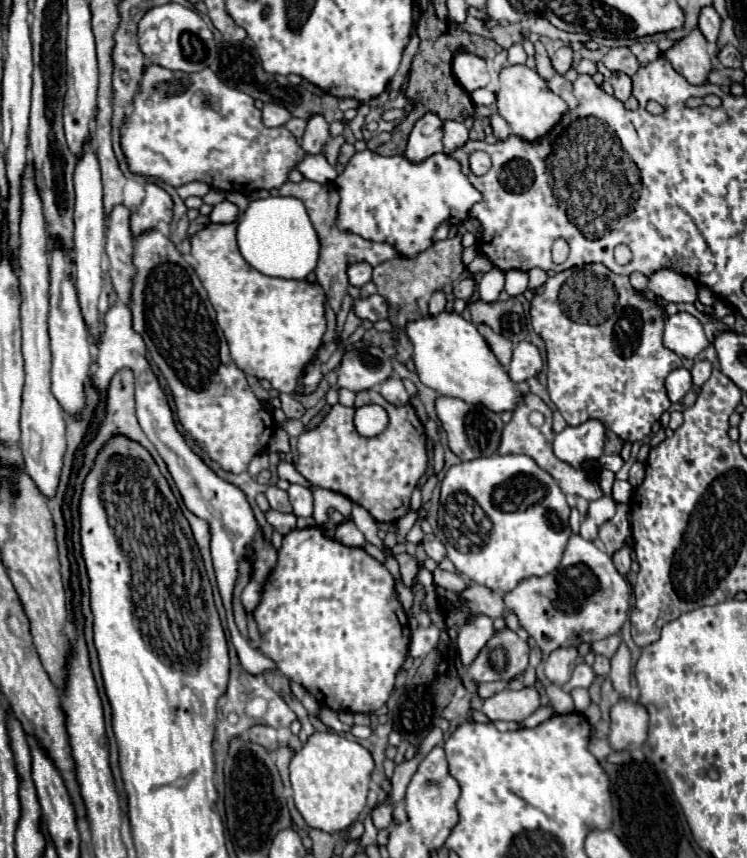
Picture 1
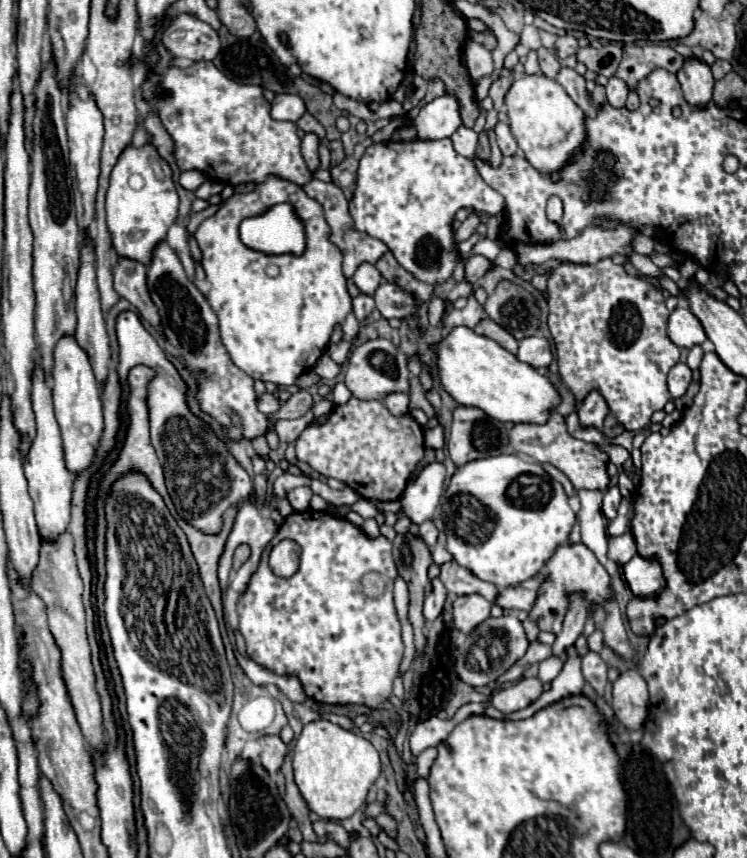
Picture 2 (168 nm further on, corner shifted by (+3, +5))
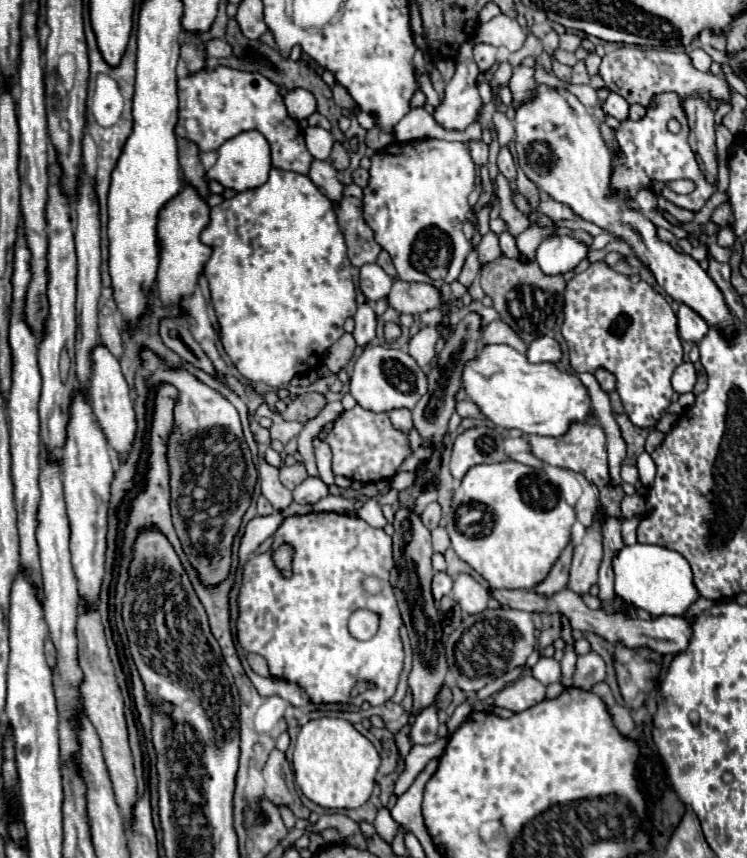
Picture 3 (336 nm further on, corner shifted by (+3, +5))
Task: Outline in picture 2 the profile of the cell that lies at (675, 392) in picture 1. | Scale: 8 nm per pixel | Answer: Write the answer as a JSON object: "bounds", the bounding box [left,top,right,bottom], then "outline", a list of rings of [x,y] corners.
{"bounds":[668,362,692,398],"outline":[[[678,362],[676,366],[672,366],[668,372],[668,390],[670,390],[672,398],[680,398],[686,392],[690,380],[692,380],[692,372],[686,364]]]}

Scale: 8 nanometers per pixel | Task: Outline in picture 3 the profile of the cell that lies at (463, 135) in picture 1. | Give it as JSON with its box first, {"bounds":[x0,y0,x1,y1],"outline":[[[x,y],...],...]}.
{"bounds":[470,140,488,166],"outline":[[[480,140],[480,142],[470,142],[470,154],[472,154],[472,160],[476,166],[484,166],[488,164],[488,146]]]}

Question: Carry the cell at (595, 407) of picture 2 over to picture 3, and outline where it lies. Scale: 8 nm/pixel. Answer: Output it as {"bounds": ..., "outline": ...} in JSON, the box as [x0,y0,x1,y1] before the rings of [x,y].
{"bounds":[594,370,616,392],"outline":[[[596,370],[596,372],[594,372],[594,376],[596,376],[596,380],[600,382],[602,390],[612,392],[612,390],[616,388],[616,378],[614,378],[614,374],[610,374],[608,370]]]}

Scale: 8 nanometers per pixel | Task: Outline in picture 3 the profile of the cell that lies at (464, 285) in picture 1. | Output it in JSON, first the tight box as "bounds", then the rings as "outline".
{"bounds":[478,230,502,264],"outline":[[[490,230],[486,236],[482,236],[482,242],[478,244],[480,262],[482,262],[482,264],[492,262],[492,260],[496,260],[500,254],[502,254],[502,250],[500,250],[500,244],[498,244],[498,234]]]}

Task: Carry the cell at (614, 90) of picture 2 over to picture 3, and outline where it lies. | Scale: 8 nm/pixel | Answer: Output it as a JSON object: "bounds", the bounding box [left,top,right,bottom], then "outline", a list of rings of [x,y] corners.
{"bounds":[602,92,630,120],"outline":[[[610,92],[610,96],[604,100],[602,104],[602,110],[608,114],[608,116],[614,116],[616,120],[626,120],[628,118],[628,108],[630,104],[616,92]]]}

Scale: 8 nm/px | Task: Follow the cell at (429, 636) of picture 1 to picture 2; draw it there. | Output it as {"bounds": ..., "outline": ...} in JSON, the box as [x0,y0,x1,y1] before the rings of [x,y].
{"bounds":[424,578,446,624],"outline":[[[438,578],[432,580],[432,592],[424,602],[424,620],[430,624],[434,622],[440,614],[442,614],[442,606],[446,600],[446,588],[442,586],[442,582]]]}

